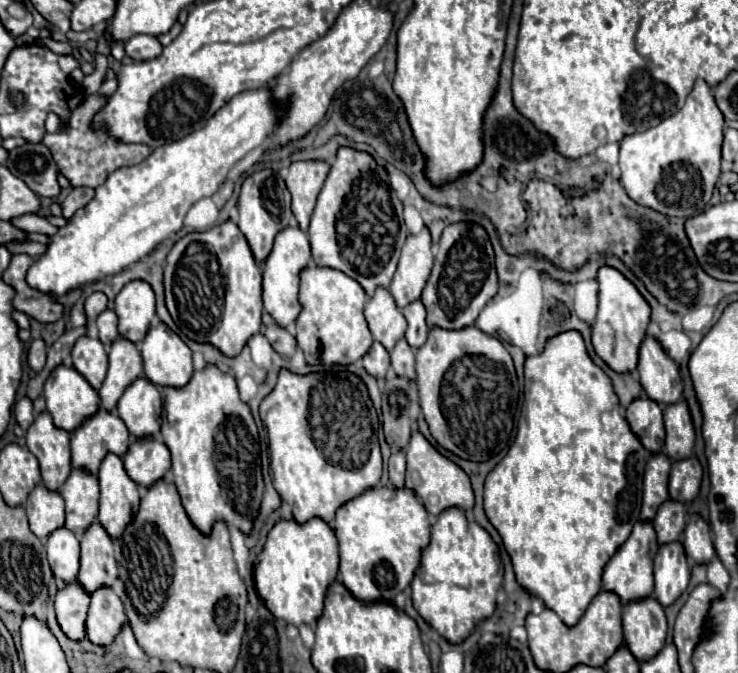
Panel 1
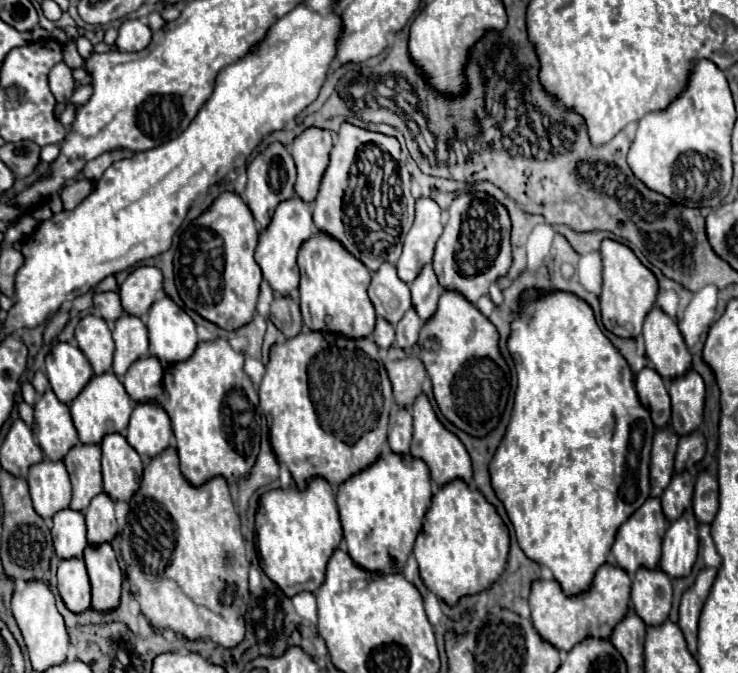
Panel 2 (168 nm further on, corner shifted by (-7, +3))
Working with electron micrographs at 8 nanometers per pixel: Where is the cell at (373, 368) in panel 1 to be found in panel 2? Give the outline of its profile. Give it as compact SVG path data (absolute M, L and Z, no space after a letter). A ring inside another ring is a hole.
M378 319L370 341L376 343L380 349L390 349L394 345L394 327L388 325L384 319Z

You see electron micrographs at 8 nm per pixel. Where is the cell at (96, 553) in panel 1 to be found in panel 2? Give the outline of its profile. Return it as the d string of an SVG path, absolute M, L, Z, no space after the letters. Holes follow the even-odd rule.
M100 493L100 497L92 499L92 505L86 509L84 517L90 545L112 543L116 539L118 527L114 519L114 501L106 493Z

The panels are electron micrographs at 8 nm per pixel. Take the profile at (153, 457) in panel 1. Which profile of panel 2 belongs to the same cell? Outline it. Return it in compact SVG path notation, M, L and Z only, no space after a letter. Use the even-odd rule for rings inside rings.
M136 405L126 429L126 439L144 459L154 459L168 449L172 441L172 423L162 405Z

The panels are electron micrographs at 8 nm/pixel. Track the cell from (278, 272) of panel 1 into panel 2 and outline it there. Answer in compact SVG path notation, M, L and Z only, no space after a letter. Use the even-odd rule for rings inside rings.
M294 197L292 201L284 201L284 205L276 207L276 213L268 225L268 229L260 235L258 247L256 247L256 263L262 269L264 279L272 287L276 295L290 297L296 295L296 289L300 285L300 269L296 263L300 247L316 233L316 225L312 221L310 205L302 199Z

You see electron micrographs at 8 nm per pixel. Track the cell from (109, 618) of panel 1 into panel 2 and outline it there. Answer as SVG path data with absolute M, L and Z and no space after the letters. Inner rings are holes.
M88 545L88 549L84 551L84 563L92 585L92 609L98 613L118 609L122 571L112 547L100 545L100 549L92 549L92 545Z

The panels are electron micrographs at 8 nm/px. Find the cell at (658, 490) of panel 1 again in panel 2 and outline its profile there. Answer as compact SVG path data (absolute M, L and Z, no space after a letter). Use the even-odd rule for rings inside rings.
M660 429L654 435L652 463L650 463L650 497L660 497L674 477L674 455L678 439L674 431Z

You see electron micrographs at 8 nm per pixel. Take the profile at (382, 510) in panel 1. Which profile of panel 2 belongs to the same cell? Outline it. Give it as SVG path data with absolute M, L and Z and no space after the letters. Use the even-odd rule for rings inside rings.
M382 455L372 467L360 471L338 487L336 503L352 561L370 573L404 573L424 517L432 503L432 479L424 461L412 455Z

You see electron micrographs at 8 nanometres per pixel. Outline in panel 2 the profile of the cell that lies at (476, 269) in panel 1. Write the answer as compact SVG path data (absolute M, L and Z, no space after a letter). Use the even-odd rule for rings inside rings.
M464 193L456 197L448 209L448 221L436 243L432 261L440 287L458 291L466 301L476 305L476 301L488 293L490 285L508 273L510 263L510 217L506 209L484 193Z

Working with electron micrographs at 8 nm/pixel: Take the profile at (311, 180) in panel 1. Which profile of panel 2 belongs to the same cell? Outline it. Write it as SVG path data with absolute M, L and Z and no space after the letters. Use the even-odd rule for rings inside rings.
M306 129L300 137L294 139L290 153L298 169L296 179L296 195L302 201L314 203L322 177L330 163L330 151L332 151L332 135L322 129Z

